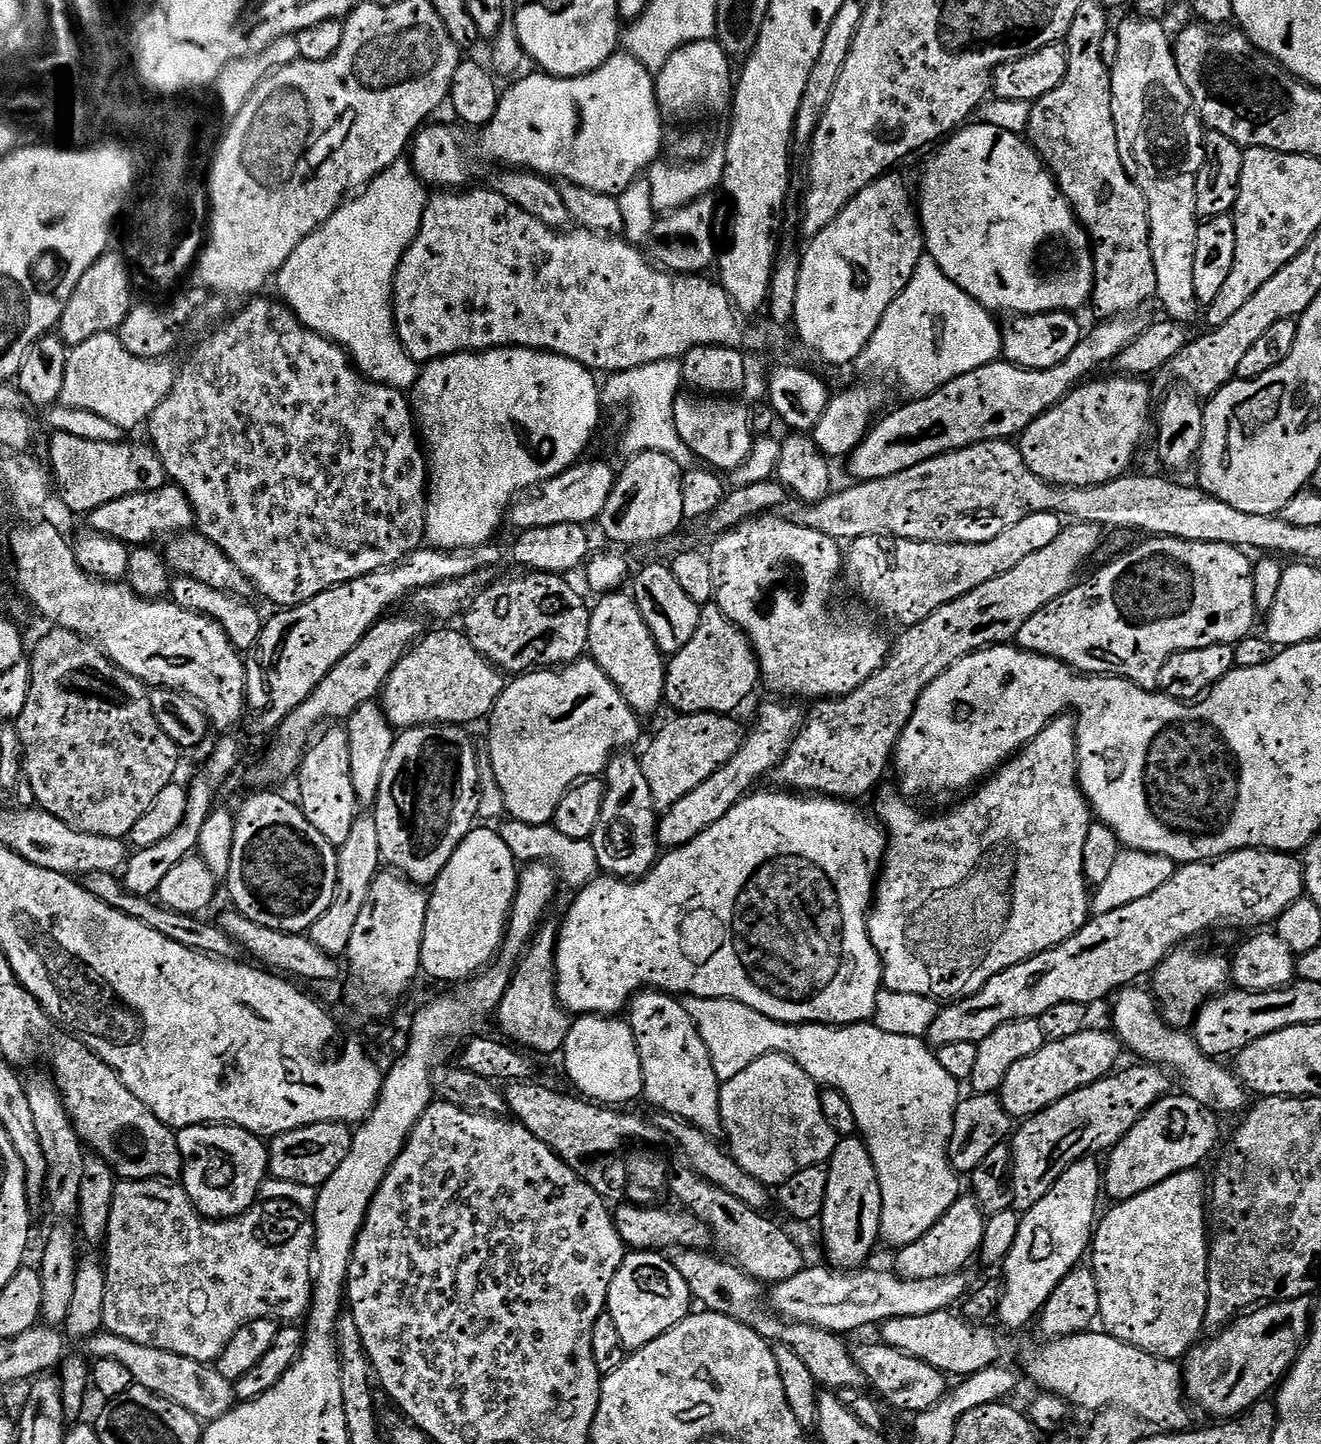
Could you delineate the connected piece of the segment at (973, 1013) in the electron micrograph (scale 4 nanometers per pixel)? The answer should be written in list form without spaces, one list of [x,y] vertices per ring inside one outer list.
[[[1247,848],[1213,860],[1179,865],[1170,882],[1158,886],[1154,894],[1138,898],[1138,902],[1130,902],[1130,906],[1122,906],[1122,910],[1110,910],[1110,914],[1101,916],[1093,915],[1082,926],[1082,930],[1066,938],[1066,942],[1062,942],[1057,948],[1046,950],[1018,966],[1010,966],[1010,970],[1002,970],[1002,974],[990,978],[990,982],[986,982],[986,986],[972,996],[962,996],[959,1000],[945,1003],[930,1025],[927,1043],[933,1049],[951,1046],[954,1042],[980,1044],[982,1038],[994,1034],[998,1026],[1015,1020],[1037,1019],[1046,1014],[1050,1006],[1058,1006],[1058,1002],[1095,1006],[1099,1000],[1107,1001],[1120,989],[1135,985],[1139,976],[1147,977],[1155,972],[1156,967],[1171,952],[1191,941],[1188,940],[1191,936],[1196,936],[1207,928],[1216,928],[1219,924],[1237,924],[1240,928],[1248,928],[1247,930],[1260,930],[1265,926],[1275,925],[1281,914],[1294,906],[1294,902],[1298,902],[1303,895],[1304,861],[1291,852]]]

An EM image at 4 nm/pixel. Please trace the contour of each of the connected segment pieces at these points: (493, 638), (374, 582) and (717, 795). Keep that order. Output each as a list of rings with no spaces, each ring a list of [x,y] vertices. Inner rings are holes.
[[[529,571],[513,580],[500,580],[480,589],[472,597],[472,603],[463,613],[462,631],[468,640],[490,664],[495,664],[501,673],[523,674],[537,670],[555,670],[573,664],[588,652],[590,638],[590,604],[584,601],[563,575],[554,572]]]
[[[489,542],[477,548],[463,548],[446,552],[431,546],[421,546],[416,551],[411,552],[405,560],[400,561],[393,568],[383,568],[374,574],[366,574],[362,578],[354,578],[345,584],[334,586],[314,598],[310,598],[304,604],[296,608],[285,608],[277,611],[277,616],[268,616],[264,621],[264,629],[258,638],[255,648],[252,649],[246,660],[246,675],[248,677],[248,694],[246,697],[246,716],[252,719],[252,728],[256,732],[275,733],[280,727],[280,723],[362,642],[362,638],[380,621],[380,619],[392,608],[400,599],[411,597],[412,593],[429,588],[442,582],[457,580],[463,576],[473,576],[476,572],[482,572],[494,568],[494,564],[500,560],[500,552],[495,548],[495,543]]]
[[[776,702],[780,704],[764,704],[760,708],[760,717],[752,728],[752,733],[743,737],[740,748],[730,758],[726,766],[722,766],[702,786],[698,786],[686,798],[674,802],[659,817],[656,826],[656,839],[665,849],[681,848],[686,842],[698,838],[702,830],[714,826],[718,818],[749,795],[757,787],[756,784],[764,775],[775,773],[776,767],[786,758],[794,738],[800,733],[800,728],[806,719],[805,709],[800,709],[796,702]]]

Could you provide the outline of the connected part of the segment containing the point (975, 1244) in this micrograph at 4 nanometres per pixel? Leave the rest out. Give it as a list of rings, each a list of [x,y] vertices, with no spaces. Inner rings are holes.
[[[960,1195],[954,1202],[954,1206],[950,1206],[950,1210],[946,1210],[946,1214],[942,1214],[942,1218],[938,1218],[938,1222],[934,1222],[934,1226],[930,1226],[930,1230],[926,1230],[922,1238],[918,1238],[918,1242],[903,1245],[897,1251],[900,1253],[897,1254],[896,1265],[894,1265],[896,1275],[904,1280],[921,1280],[963,1273],[964,1267],[972,1259],[977,1259],[984,1237],[985,1219],[975,1196]]]

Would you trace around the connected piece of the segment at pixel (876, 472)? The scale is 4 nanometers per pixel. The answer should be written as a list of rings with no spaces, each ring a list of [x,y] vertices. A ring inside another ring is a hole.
[[[1104,318],[1101,319],[1099,323],[1100,325],[1098,325],[1097,328],[1092,328],[1089,332],[1087,329],[1087,331],[1081,335],[1078,346],[1074,346],[1074,350],[1070,350],[1070,355],[1058,366],[1050,366],[1049,368],[1020,368],[1017,364],[1010,364],[1007,360],[1001,358],[992,364],[978,366],[978,370],[970,370],[970,374],[962,374],[958,378],[946,382],[946,386],[942,386],[936,392],[931,392],[928,396],[909,399],[907,401],[909,404],[904,404],[901,408],[894,409],[885,420],[883,420],[883,418],[877,419],[872,427],[869,428],[867,436],[864,437],[864,441],[852,452],[851,456],[847,457],[846,464],[848,464],[849,470],[856,475],[853,477],[855,477],[857,481],[890,478],[890,474],[898,474],[902,470],[910,470],[910,466],[918,466],[930,458],[938,458],[947,452],[957,452],[959,448],[968,448],[972,444],[981,444],[987,440],[1008,440],[1009,438],[1019,437],[1042,413],[1049,412],[1049,410],[1051,410],[1055,404],[1060,403],[1073,388],[1085,383],[1085,381],[1094,374],[1091,374],[1091,372],[1096,371],[1102,364],[1108,363],[1109,365],[1112,361],[1115,361],[1116,356],[1120,354],[1122,350],[1126,350],[1126,346],[1130,346],[1134,342],[1134,338],[1138,338],[1138,334],[1142,329],[1141,322],[1136,321],[1136,318]]]

